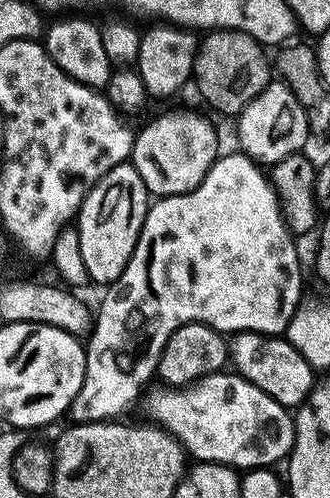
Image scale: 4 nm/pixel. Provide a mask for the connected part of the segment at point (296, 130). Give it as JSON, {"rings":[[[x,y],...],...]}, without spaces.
{"rings":[[[281,81],[269,83],[237,116],[236,123],[241,154],[259,165],[273,165],[284,157],[299,154],[306,139],[311,138],[306,110],[296,101],[292,89]]]}

